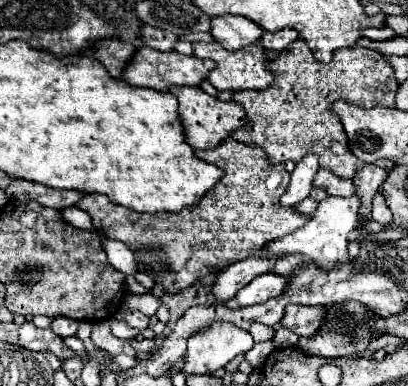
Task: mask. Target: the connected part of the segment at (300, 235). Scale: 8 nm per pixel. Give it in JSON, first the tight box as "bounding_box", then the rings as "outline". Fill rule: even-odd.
{"bounding_box":[266,195,364,271],"outline":[[[352,195],[352,197],[332,197],[332,199],[320,201],[320,205],[314,211],[312,219],[304,227],[296,229],[294,233],[290,233],[286,237],[274,239],[272,243],[266,245],[268,255],[284,256],[293,253],[304,253],[304,255],[312,257],[316,267],[322,269],[322,271],[332,271],[336,265],[349,263],[348,233],[352,229],[356,229],[358,223],[364,223],[364,219],[360,217],[358,209],[360,209],[358,195]]]}

